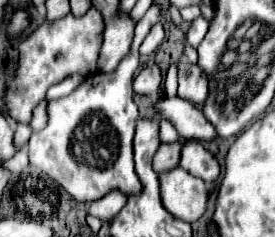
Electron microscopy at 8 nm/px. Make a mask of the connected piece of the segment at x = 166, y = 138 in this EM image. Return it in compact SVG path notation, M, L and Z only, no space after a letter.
M160 119L160 141L162 143L174 143L174 141L178 141L176 129L166 119Z

